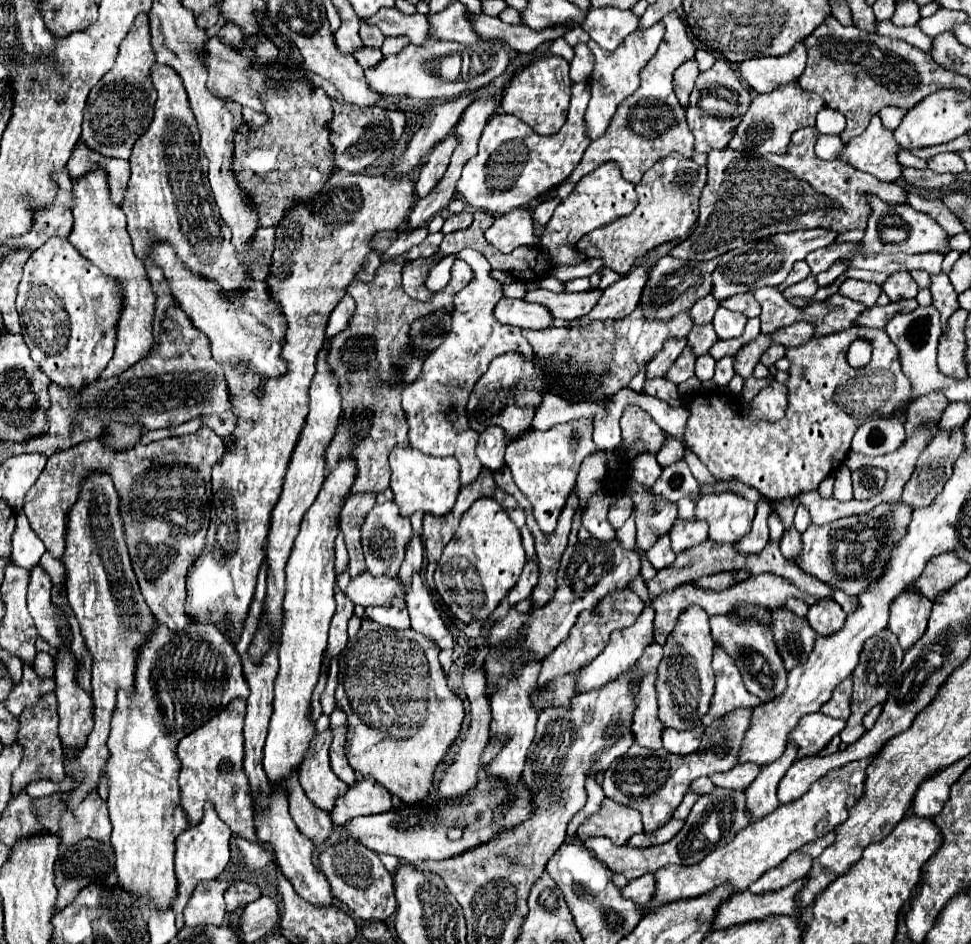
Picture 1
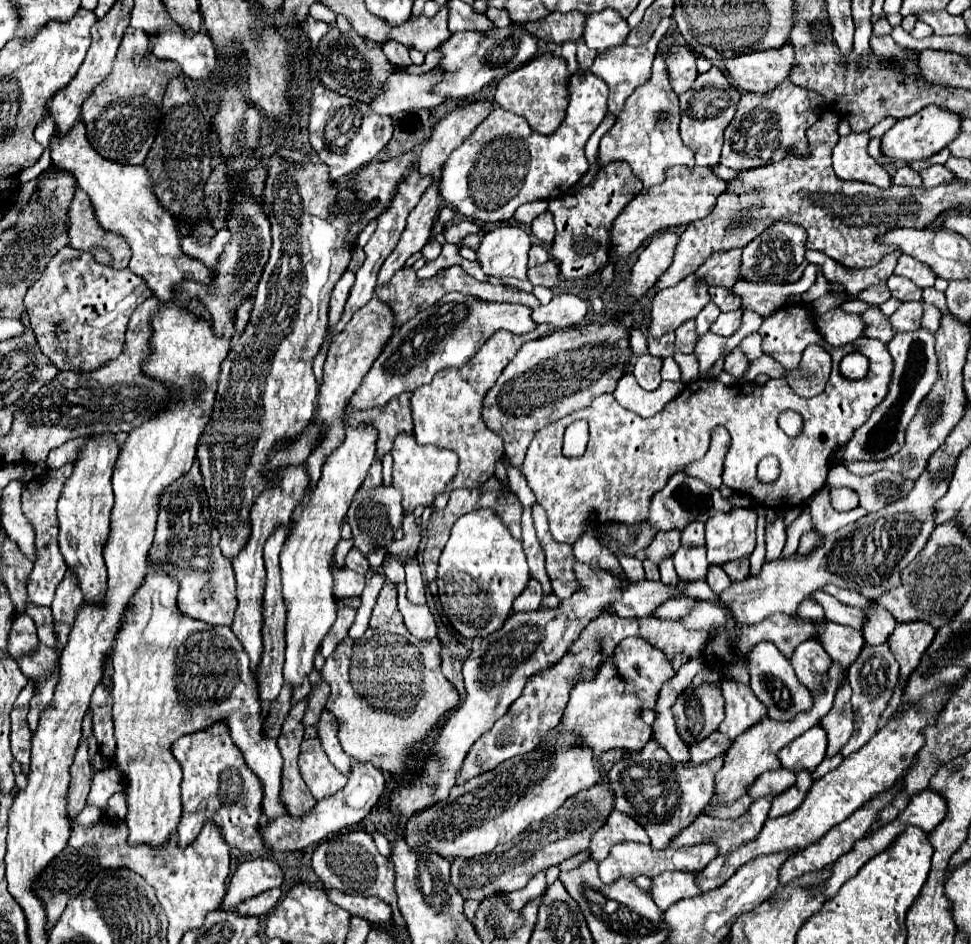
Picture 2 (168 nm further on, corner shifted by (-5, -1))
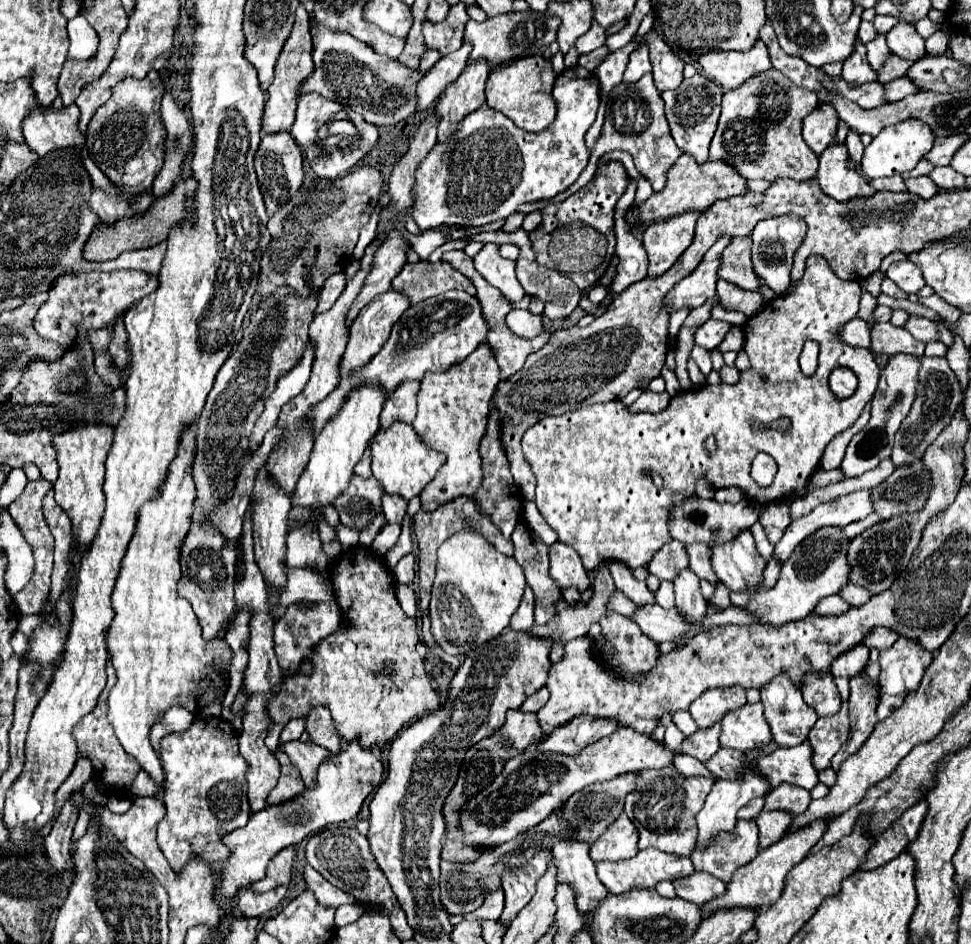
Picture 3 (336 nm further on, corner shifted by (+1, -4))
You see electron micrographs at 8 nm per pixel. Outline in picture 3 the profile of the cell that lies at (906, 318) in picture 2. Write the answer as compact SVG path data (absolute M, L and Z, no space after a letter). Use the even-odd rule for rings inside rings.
M909 317L905 329L917 339L917 341L923 341L923 343L929 343L929 341L937 341L939 339L939 331L937 331L937 325L929 319L923 319L923 317Z

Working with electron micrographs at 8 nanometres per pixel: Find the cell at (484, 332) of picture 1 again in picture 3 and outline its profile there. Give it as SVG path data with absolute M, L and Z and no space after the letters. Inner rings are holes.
M485 343L465 357L465 361L449 367L447 371L425 373L417 395L419 411L413 427L429 447L445 453L447 461L437 471L437 477L419 495L423 511L435 511L453 497L469 497L481 483L481 457L477 453L477 445L485 435L489 399L493 397L497 383L497 361L493 361L493 351Z

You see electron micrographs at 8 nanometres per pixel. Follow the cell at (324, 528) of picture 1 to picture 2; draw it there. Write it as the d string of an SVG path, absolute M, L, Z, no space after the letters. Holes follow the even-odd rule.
M347 426L345 430L345 440L343 444L333 450L333 454L327 458L327 462L323 464L323 474L321 480L317 482L317 488L305 496L307 498L307 506L303 506L303 500L299 502L299 506L295 508L293 514L293 528L287 536L287 542L281 550L281 576L283 576L283 598L287 604L287 624L285 624L285 640L287 640L287 650L285 650L285 666L283 666L283 678L285 682L291 686L291 690L299 688L303 684L303 680L311 674L313 670L313 662L315 662L315 654L321 648L323 638L327 636L327 632L331 630L333 622L337 620L337 598L333 594L333 556L335 556L335 548L341 540L341 524L343 518L351 506L351 500L355 496L355 492L359 490L359 486L363 484L369 466L375 460L375 440L377 440L377 430L373 426L359 426L359 428L351 428Z

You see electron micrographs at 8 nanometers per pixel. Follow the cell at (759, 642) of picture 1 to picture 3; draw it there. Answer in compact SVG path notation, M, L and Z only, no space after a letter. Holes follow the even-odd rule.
M777 675L769 685L761 687L761 703L765 705L765 717L773 731L775 743L779 743L781 747L795 747L795 745L801 745L803 741L807 741L807 735L817 721L817 713L813 713L813 709L809 709L805 705L801 689L797 685L793 685L789 681L789 677Z

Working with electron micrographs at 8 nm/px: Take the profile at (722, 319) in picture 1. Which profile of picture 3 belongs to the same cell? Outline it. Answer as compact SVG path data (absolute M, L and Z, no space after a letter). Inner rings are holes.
M709 319L709 321L705 321L705 323L697 329L697 333L695 333L695 343L697 343L699 347L705 347L707 351L711 351L711 349L715 349L715 347L723 341L723 337L725 337L725 333L727 333L729 329L731 329L729 323L717 321L717 319Z

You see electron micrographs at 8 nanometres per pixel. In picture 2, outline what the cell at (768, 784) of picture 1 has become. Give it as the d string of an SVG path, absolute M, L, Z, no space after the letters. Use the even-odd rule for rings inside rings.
M759 798L755 800L749 810L735 818L735 820L719 820L719 818L711 818L711 816L697 816L693 824L689 824L685 830L679 832L679 836L675 836L669 846L695 846L695 844L703 844L703 842L715 842L719 848L719 854L727 854L729 850L739 848L743 842L753 840L765 820L769 818L769 808L771 808L773 798Z

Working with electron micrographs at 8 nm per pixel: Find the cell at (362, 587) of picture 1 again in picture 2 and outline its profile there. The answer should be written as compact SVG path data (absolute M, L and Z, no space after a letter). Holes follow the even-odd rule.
M335 568L335 596L339 600L359 598L363 588L365 588L365 576L361 576L349 568L343 568L343 570Z

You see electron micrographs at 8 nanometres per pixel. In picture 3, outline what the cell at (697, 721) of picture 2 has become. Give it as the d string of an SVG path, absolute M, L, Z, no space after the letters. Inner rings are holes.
M713 725L713 729L699 729L695 735L687 737L683 741L679 751L705 763L705 761L709 761L713 757L713 753L719 751L719 747L721 747L719 735L721 735L719 725Z

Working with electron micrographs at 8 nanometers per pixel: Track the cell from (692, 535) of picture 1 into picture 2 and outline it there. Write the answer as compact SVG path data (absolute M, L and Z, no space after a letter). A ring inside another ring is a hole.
M681 546L673 554L673 562L675 562L675 570L679 578L691 580L691 582L705 580L705 574L709 568L705 552L707 552L705 546Z

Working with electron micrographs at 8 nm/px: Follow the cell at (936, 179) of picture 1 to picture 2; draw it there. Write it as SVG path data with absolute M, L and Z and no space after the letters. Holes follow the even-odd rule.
M899 168L893 176L893 184L901 184L901 186L913 186L913 188L921 188L923 186L923 180L921 176L911 170L911 168Z

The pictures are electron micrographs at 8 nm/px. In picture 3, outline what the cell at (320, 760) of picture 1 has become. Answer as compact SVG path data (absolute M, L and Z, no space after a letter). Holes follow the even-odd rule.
M289 741L279 745L279 751L287 753L289 761L301 771L303 781L307 783L307 787L313 787L313 777L317 775L317 765L321 765L321 761L325 757L329 757L329 751L321 745L315 745L313 741Z

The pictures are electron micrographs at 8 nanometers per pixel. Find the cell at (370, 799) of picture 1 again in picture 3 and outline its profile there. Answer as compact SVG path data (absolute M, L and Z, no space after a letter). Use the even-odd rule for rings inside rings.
M357 739L347 743L347 749L339 751L337 755L329 755L317 769L313 789L305 789L301 795L285 803L267 805L261 813L253 813L245 827L235 829L223 837L223 843L229 847L231 855L221 871L221 895L225 899L233 899L239 889L263 879L267 863L285 845L299 845L305 837L319 833L327 825L353 819L359 813L365 797L381 783L381 777L381 759L375 757L371 749L361 747Z

